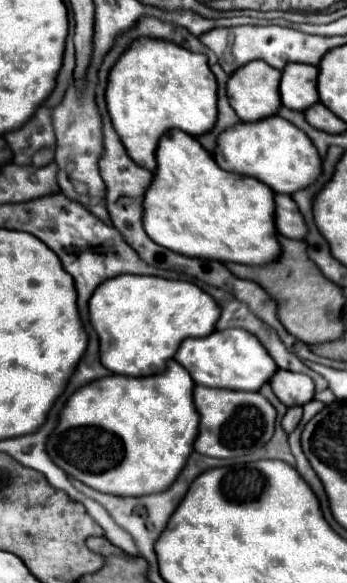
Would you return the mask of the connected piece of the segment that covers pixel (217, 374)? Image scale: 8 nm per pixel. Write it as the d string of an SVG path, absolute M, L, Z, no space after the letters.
M225 329L225 331L213 331L207 337L201 339L185 339L177 353L175 361L183 365L191 379L197 385L205 387L223 387L223 389L233 389L233 391L259 391L263 383L271 379L271 375L277 371L275 361L267 357L267 351L251 333L243 329Z

